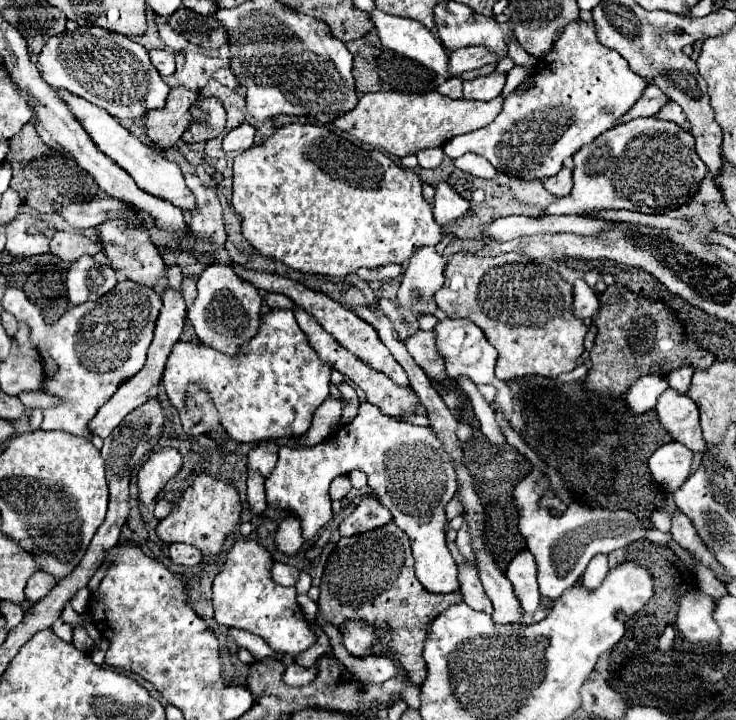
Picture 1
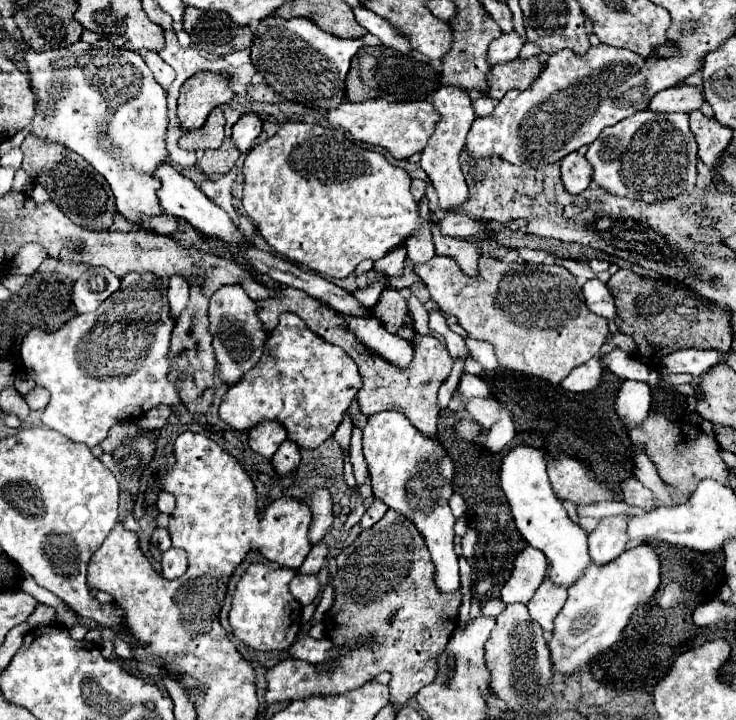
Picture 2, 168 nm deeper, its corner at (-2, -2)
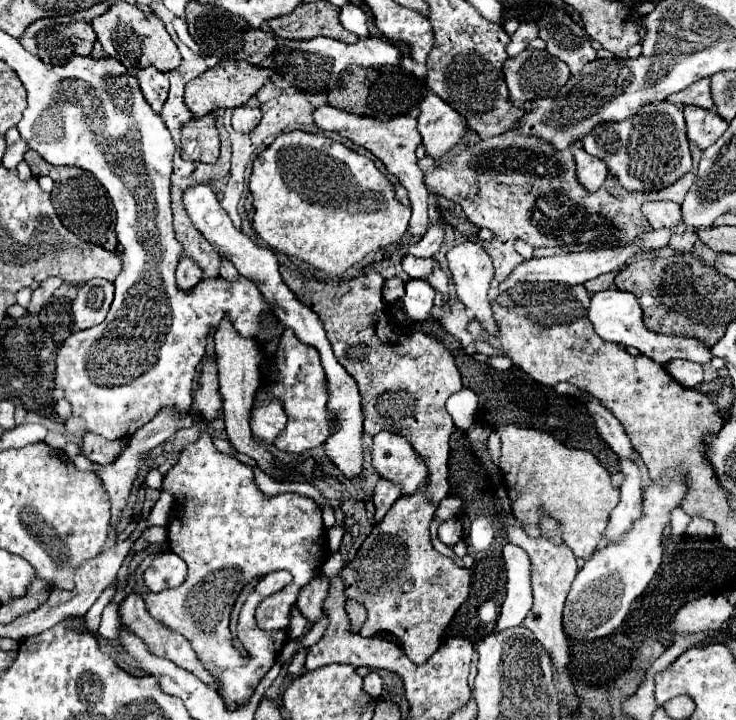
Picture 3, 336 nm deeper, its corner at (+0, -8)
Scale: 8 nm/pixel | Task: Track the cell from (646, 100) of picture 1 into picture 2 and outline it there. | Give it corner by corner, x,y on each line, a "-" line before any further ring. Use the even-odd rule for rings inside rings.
680,84
658,92
648,108
654,112
692,112
702,108
702,104
704,104
702,84
696,86

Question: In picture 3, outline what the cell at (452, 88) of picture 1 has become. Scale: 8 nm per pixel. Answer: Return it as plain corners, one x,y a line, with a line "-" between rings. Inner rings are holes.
428,94
420,104
420,116
418,116
418,132
422,136
422,144
426,148
426,154
442,162
450,150
460,144
468,130
466,118
458,116
454,108
450,108
442,98
436,94

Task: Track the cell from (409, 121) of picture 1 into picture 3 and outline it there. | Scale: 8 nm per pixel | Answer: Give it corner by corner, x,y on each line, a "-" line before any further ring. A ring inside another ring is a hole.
324,104
322,108
314,110
312,114
314,124
322,130
330,130
330,132
338,132
340,136
352,140
356,146
362,146
366,150
370,150
376,158
380,158
386,166
386,170
394,176
398,176
400,184
408,190
408,198
410,198
410,208
412,208
412,218
408,224
408,232
410,236
424,236
428,230
428,188
424,184
424,174
418,168
418,158
416,158
416,148
422,144
420,132
416,128
416,118
414,116
394,116
386,122
370,118
370,116
356,116
356,114
348,114
344,110
338,110
334,106

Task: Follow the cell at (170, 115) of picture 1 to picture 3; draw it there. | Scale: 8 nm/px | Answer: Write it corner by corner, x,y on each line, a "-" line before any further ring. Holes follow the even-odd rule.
222,60
220,64
216,64
216,68
206,70
202,76
198,76
196,80
190,80
186,84
186,94
184,94
184,104
188,106
188,110
192,112
194,120
200,120
202,116
218,110
218,108
236,108
236,106
244,106
246,100
250,96
254,96
258,92
258,88
268,82
268,78
272,76
272,70
262,70
256,66
250,66
246,62
236,62
236,60

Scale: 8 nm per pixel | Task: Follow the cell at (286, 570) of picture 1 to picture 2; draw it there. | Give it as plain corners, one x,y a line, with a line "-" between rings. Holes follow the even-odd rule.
294,576
290,582
290,592
302,606
308,606
316,600
320,592
318,578
316,576

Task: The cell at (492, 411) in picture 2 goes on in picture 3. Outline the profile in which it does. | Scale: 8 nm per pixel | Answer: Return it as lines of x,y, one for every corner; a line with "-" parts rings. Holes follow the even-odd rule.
514,424
494,426
504,448
500,470
508,490
512,510
526,526
530,536
538,536
538,518
542,512
552,514
562,522
562,538
578,558
588,560
600,540
610,512
620,500
620,490
612,486
608,470
586,450
572,450
556,442
550,434

